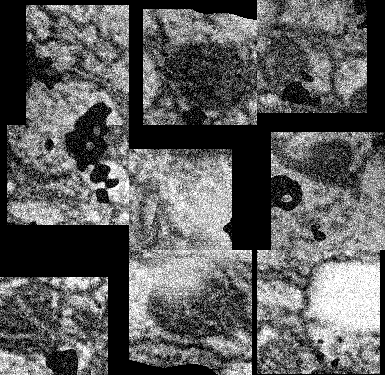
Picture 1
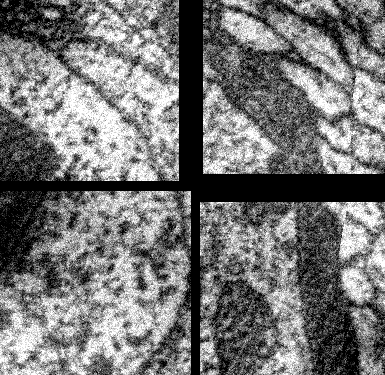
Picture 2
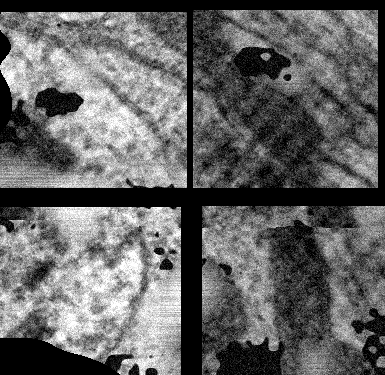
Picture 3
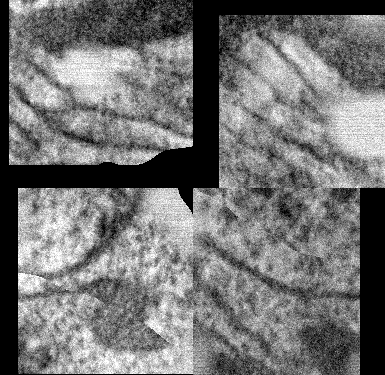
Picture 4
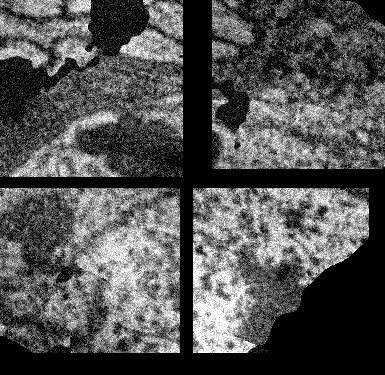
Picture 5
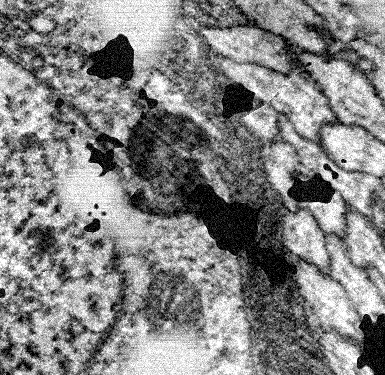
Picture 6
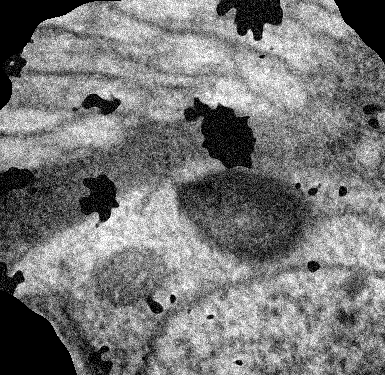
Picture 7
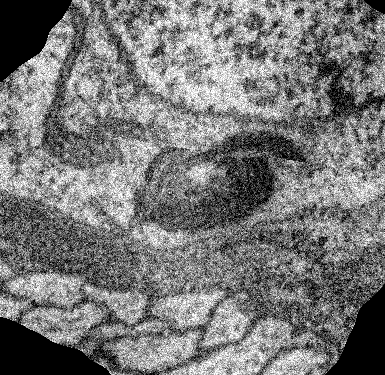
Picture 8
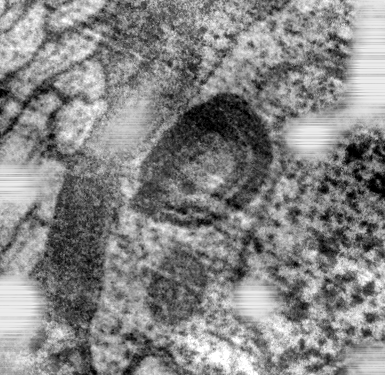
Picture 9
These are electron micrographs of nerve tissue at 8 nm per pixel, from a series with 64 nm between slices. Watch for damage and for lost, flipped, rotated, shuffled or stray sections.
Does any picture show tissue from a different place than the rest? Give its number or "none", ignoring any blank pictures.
1

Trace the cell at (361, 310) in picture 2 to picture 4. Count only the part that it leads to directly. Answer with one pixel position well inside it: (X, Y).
(180, 53)

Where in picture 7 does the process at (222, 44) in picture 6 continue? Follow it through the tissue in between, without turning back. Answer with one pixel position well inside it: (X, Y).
(267, 76)

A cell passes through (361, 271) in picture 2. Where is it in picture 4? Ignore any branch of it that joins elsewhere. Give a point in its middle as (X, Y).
(121, 58)

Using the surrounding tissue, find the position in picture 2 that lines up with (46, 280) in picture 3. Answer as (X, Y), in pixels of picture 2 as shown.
(91, 284)

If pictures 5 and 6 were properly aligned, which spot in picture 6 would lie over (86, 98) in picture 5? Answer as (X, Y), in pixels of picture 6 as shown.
(233, 175)

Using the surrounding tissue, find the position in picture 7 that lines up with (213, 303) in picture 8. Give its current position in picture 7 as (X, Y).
(239, 91)

